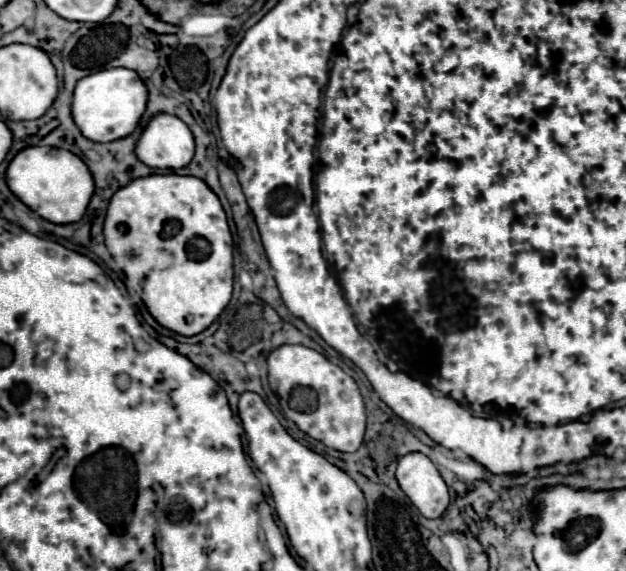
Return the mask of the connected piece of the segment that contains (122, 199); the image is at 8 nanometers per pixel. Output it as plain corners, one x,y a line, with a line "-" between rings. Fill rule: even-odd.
176,173
134,179
112,195
104,239
128,279
140,279
142,301
162,327
186,337
198,335
226,309
232,297
234,243
226,213
202,179

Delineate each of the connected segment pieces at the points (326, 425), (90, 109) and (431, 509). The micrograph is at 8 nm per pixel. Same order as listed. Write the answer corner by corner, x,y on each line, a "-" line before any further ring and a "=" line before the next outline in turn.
282,345
274,349
274,353
270,353
268,357
268,383
270,389
278,395
284,415
292,419
310,437
322,441
330,449
348,451
348,453
356,451
362,445
364,429
366,429
366,409
364,409
360,389
350,375
346,375
338,365
330,363
318,351
308,349
304,345
=
116,67
102,69
78,81
72,99
72,117
80,127
82,135
92,141
116,141
128,137
140,123
142,113
146,111
148,89
136,71
=
408,453
398,461
396,479
400,489
418,507
426,519
438,519
448,503
450,493
434,463
422,453

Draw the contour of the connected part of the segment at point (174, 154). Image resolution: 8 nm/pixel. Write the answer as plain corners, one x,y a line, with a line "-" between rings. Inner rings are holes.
158,113
146,125
136,155
154,169
182,169
194,157
194,137
182,119

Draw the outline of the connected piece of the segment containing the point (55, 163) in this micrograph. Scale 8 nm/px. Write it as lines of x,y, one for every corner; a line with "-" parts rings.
58,147
22,149
8,165
6,183
24,205
28,205
42,219
58,225
80,221
94,193
94,179
86,163
78,155

